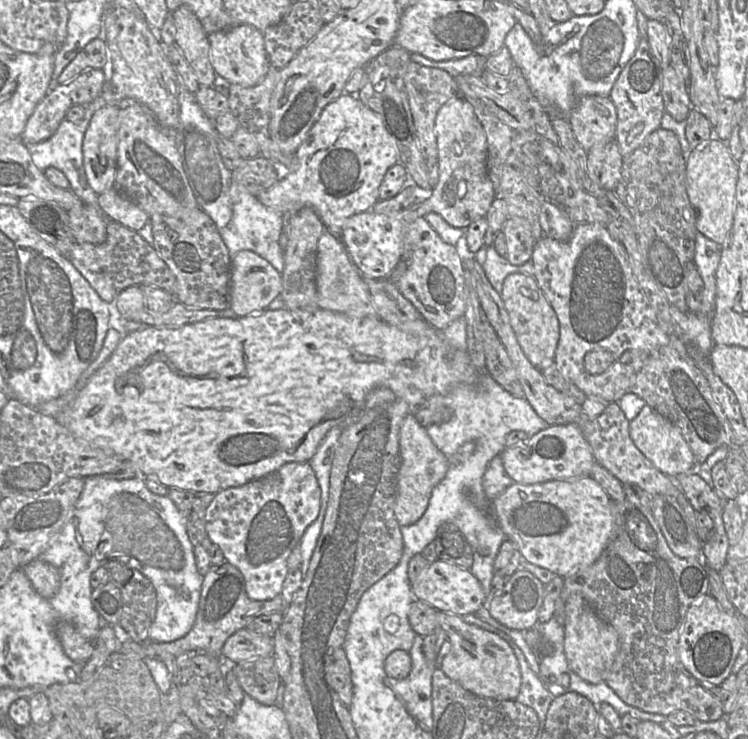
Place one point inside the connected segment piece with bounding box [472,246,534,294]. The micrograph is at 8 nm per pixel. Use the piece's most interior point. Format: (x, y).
(496, 268)

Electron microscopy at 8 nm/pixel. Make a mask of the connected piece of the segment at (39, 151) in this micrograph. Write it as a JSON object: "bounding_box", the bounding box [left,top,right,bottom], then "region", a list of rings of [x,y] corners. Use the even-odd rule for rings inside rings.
{"bounding_box":[26,93,107,209],"region":[[[102,93],[101,95],[85,106],[85,115],[84,119],[76,124],[72,123],[71,121],[63,120],[55,133],[48,138],[47,140],[41,143],[35,144],[26,144],[29,152],[31,154],[31,158],[37,168],[39,168],[42,172],[44,172],[47,168],[56,168],[63,172],[70,183],[70,190],[77,195],[84,204],[91,205],[95,209],[100,209],[98,203],[98,196],[97,194],[88,184],[85,170],[83,166],[83,139],[86,132],[86,129],[89,124],[89,120],[92,114],[98,110],[99,108],[107,105],[105,100],[102,100]]]}

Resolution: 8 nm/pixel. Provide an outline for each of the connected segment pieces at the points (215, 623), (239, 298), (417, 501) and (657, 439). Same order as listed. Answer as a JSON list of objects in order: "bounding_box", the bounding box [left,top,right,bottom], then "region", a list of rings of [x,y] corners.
[{"bounding_box":[118,562,288,659],"region":[[[228,562],[222,565],[212,565],[203,575],[195,622],[185,637],[168,643],[138,643],[128,640],[119,645],[118,653],[125,656],[140,657],[141,659],[158,657],[161,654],[170,654],[177,659],[183,654],[197,653],[204,653],[214,658],[223,658],[221,649],[232,634],[246,628],[254,618],[284,612],[287,606],[288,603],[281,595],[264,601],[250,599],[246,593],[244,577],[235,566]]]},{"bounding_box":[229,250,282,317],"region":[[[249,250],[239,251],[231,260],[229,309],[237,317],[245,317],[266,310],[281,294],[282,277],[269,262]]]},{"bounding_box":[394,414,449,526],"region":[[[408,414],[400,427],[399,432],[400,467],[397,478],[397,497],[394,514],[399,526],[416,523],[425,513],[431,493],[436,485],[447,474],[449,469],[448,458],[436,447],[413,414]]]},{"bounding_box":[629,404,694,479],"region":[[[646,404],[630,421],[629,432],[636,447],[670,478],[677,479],[681,474],[690,472],[694,468],[694,455],[679,429],[649,405]]]}]

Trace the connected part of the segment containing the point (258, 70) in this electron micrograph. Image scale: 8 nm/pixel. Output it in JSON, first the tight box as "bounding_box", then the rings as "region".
{"bounding_box":[207,24,271,87],"region":[[[240,24],[210,33],[207,37],[210,44],[210,62],[219,79],[224,79],[229,84],[251,87],[267,74],[271,64],[265,51],[264,34],[256,27]]]}

